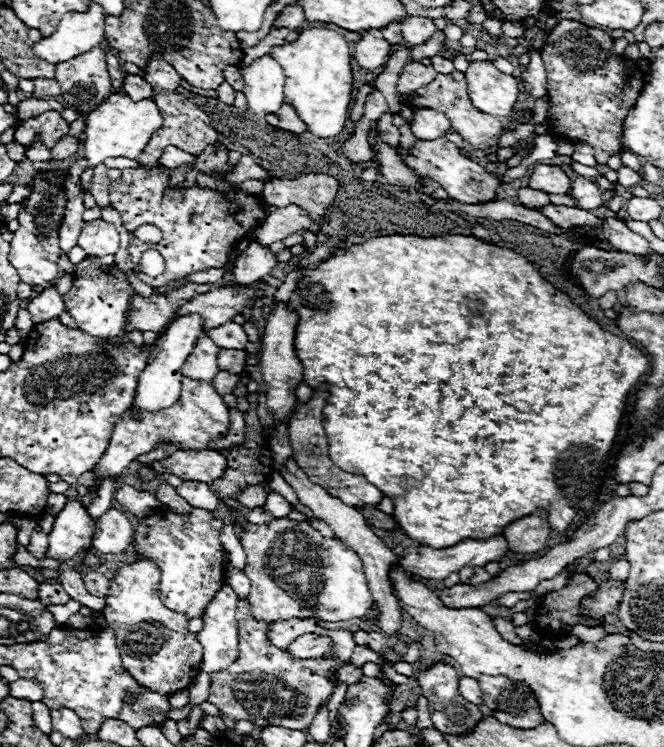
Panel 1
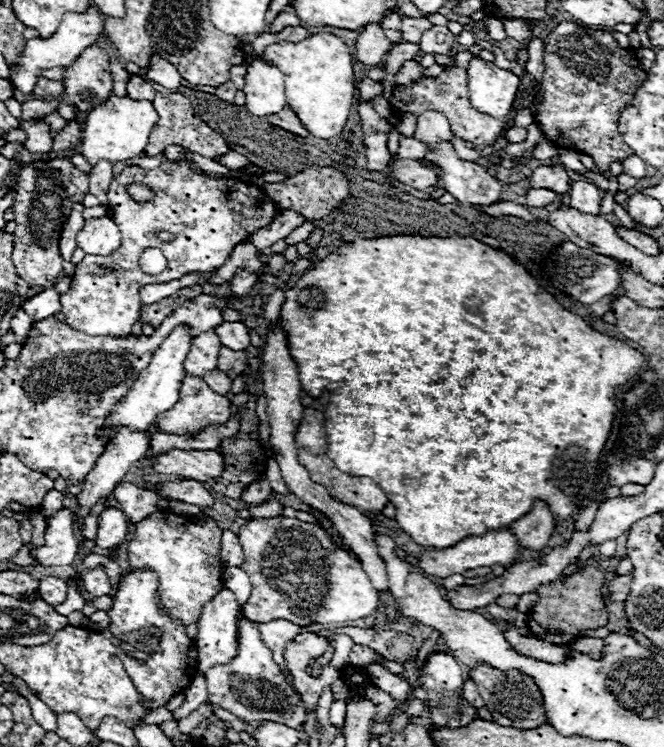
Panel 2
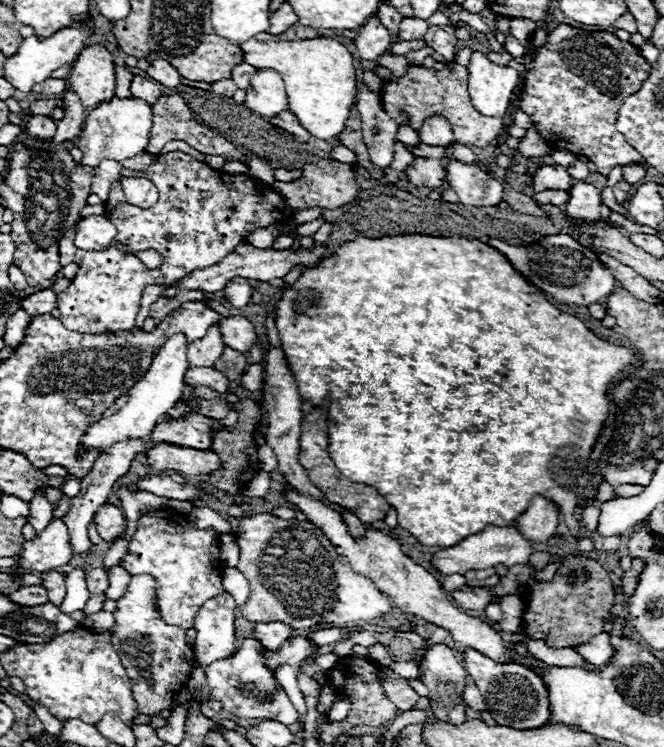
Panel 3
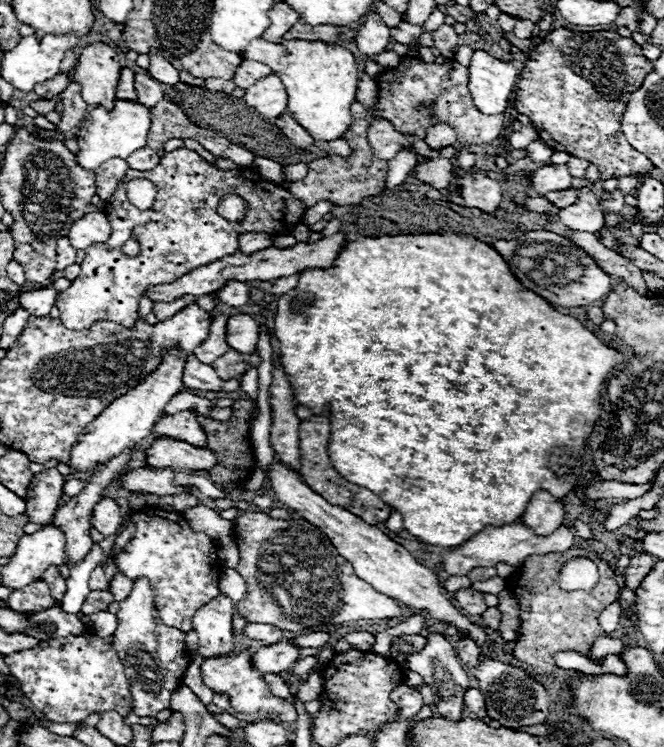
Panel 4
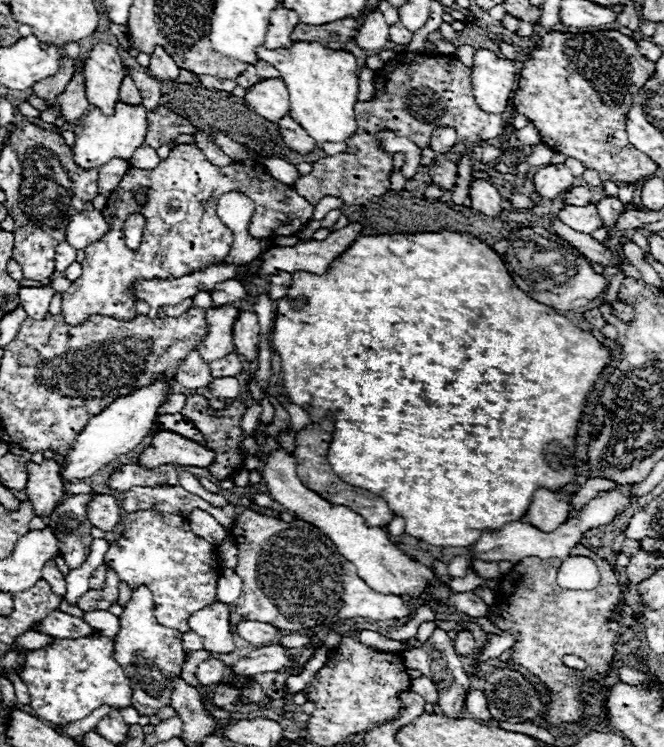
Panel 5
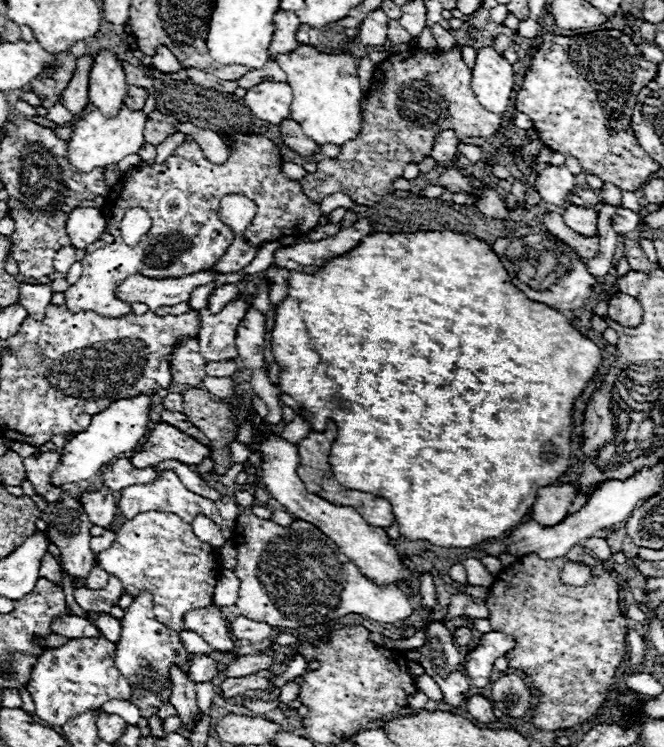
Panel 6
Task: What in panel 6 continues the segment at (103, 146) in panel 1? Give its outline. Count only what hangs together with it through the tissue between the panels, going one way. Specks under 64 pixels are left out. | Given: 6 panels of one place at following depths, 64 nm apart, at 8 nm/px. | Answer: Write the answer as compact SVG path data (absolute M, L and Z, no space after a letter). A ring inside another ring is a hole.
M122 106L118 116L114 118L104 118L98 110L88 112L86 116L76 120L76 124L72 126L72 138L66 142L70 164L78 172L90 172L94 168L106 168L110 164L118 164L120 160L142 148L146 120L148 118L142 114L142 110L134 112L126 106Z

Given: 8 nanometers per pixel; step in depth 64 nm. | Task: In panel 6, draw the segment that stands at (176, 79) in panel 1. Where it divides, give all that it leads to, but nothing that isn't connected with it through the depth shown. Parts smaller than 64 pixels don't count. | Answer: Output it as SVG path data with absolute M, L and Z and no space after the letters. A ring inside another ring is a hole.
M160 46L158 48L158 52L152 56L152 64L160 72L178 72L182 68L182 64L174 56L174 52L170 52L168 46Z

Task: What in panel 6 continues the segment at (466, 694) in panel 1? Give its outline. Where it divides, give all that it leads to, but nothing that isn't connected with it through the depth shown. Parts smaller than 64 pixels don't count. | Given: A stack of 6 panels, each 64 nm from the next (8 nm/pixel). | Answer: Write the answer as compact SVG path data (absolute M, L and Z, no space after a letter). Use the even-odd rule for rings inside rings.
M478 694L468 698L468 712L474 716L474 720L484 722L484 724L490 724L490 722L498 720L492 712L492 704L484 696L478 696Z

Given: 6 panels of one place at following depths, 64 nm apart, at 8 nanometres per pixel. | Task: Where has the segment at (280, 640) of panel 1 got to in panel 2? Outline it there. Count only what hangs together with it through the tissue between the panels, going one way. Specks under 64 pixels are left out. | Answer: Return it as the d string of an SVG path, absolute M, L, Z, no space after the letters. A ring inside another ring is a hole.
M274 620L274 622L266 622L258 626L261 638L264 644L273 652L273 659L280 667L284 674L290 676L290 670L287 667L286 661L282 658L282 650L286 643L290 641L296 634L302 632L302 626L296 626L292 622L286 620Z

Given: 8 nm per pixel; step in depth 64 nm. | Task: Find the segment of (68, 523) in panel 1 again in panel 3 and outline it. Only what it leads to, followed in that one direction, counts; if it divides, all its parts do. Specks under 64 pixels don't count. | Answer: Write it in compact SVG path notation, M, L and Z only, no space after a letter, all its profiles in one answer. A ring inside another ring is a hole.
M60 518L52 520L48 528L36 534L32 540L24 540L18 558L20 562L16 564L14 576L22 576L26 570L46 572L68 564L72 558L72 550L66 524Z

